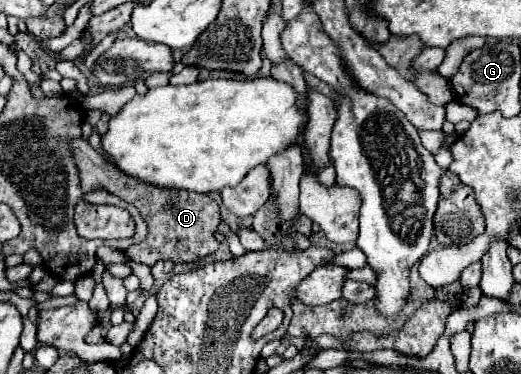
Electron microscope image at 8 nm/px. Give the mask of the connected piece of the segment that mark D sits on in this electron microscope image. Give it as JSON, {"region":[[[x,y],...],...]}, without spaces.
{"region":[[[84,138],[70,140],[70,150],[74,150],[74,162],[80,172],[82,192],[102,188],[142,210],[142,218],[148,222],[150,234],[142,244],[134,244],[126,250],[126,256],[132,262],[146,266],[154,266],[158,260],[172,260],[174,264],[192,264],[218,250],[214,232],[220,222],[220,208],[214,202],[214,198],[196,192],[164,190],[142,180],[136,180],[132,176],[126,176],[116,166],[108,164]]]}

